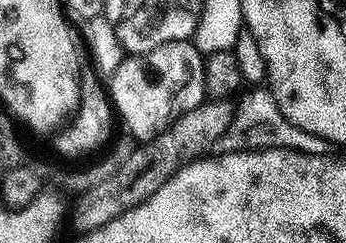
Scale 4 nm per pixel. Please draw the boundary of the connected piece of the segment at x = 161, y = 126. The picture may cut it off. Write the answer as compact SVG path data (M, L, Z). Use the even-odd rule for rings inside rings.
M190 40L172 41L160 49L146 54L145 59L124 59L118 71L109 79L109 96L118 120L139 141L154 142L160 135L170 130L175 122L186 113L204 104L207 97L205 75L203 74L204 54L200 53Z

